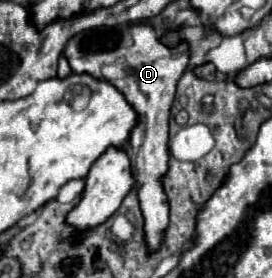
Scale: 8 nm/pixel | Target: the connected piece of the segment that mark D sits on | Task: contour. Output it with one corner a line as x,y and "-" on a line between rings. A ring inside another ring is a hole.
129,25
129,29
99,27
97,31
81,31
67,41
63,55
75,73
89,73
97,79
103,79
103,65
111,65
117,59
125,59
127,63
125,77
115,81
115,85
127,95
127,101
139,113
139,123
131,133
131,147
127,149
127,155
131,159
131,171
137,183
137,197
145,219
145,243
149,253
153,253
161,247
165,229
169,225
169,203
163,189
163,177
169,165
169,109
175,99
175,85
187,67
189,49
185,43
175,49
167,49
159,43
159,35
151,25

